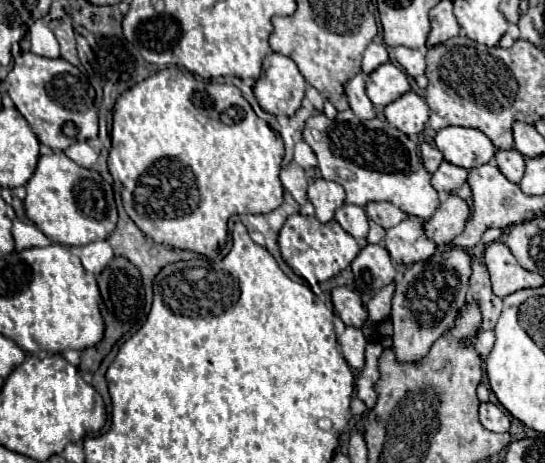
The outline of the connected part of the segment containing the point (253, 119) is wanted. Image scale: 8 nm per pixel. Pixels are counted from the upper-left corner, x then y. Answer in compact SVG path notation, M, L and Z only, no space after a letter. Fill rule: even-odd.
M167 67L163 71L157 71L155 75L147 77L145 81L137 83L135 87L127 89L125 93L121 93L121 97L115 103L110 136L111 148L107 164L109 173L111 173L111 177L113 177L119 193L121 193L123 207L125 207L127 215L133 219L133 223L147 237L151 237L155 243L165 243L169 247L189 249L189 251L195 251L195 253L201 253L201 255L207 255L207 257L215 257L221 251L221 247L225 247L225 241L227 241L227 219L231 215L271 213L283 201L283 187L281 187L279 177L281 161L283 161L283 139L277 133L273 133L271 127L263 119L259 119L259 127L257 127L257 115L255 115L255 111L243 99L241 91L235 85L213 83L213 81L207 81L207 79L185 75L177 67Z

